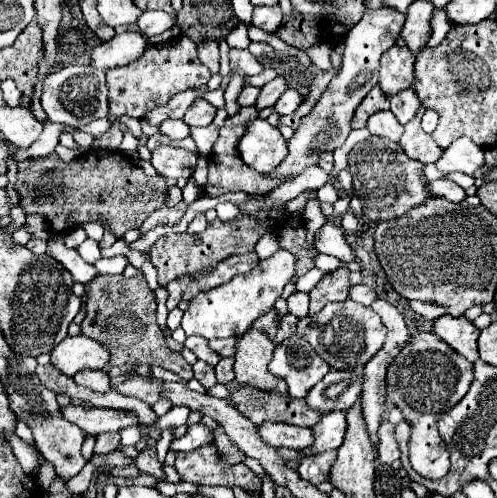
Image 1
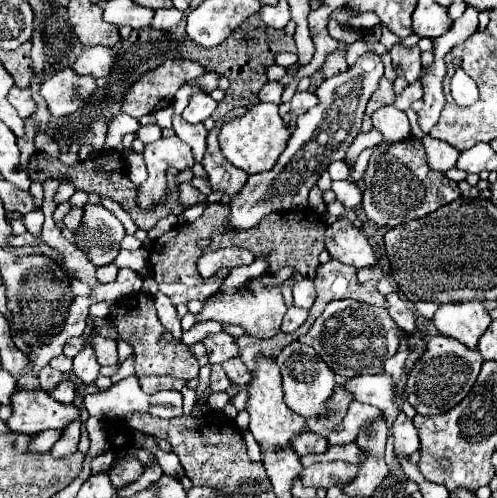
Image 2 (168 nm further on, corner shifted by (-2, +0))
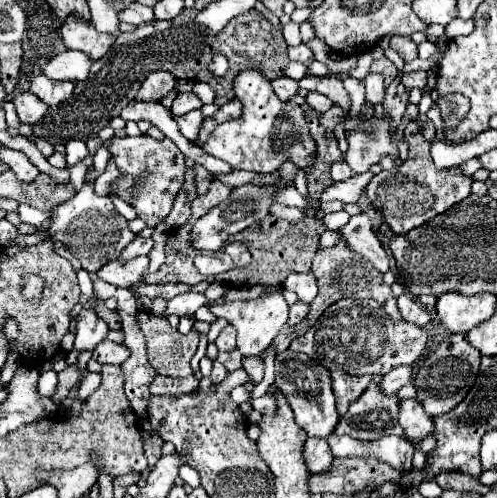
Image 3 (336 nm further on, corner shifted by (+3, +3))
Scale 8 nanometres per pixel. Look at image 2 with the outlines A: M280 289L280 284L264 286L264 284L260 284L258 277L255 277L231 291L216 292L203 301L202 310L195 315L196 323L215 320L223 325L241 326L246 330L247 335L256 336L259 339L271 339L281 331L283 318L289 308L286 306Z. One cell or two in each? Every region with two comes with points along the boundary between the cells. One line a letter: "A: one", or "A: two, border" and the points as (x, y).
A: one

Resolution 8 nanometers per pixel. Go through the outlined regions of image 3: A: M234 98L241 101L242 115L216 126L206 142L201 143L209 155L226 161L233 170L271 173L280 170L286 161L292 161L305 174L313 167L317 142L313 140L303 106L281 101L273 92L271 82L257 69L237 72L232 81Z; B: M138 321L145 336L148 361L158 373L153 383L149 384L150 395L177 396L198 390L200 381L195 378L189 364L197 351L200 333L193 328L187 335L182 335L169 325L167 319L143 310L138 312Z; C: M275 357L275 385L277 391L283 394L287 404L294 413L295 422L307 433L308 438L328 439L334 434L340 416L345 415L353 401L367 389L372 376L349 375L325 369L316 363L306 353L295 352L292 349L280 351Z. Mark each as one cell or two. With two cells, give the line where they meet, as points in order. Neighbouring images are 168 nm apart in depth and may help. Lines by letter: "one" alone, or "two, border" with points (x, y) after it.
A: one
B: two, border (158, 375), (173, 377), (193, 375)
C: two, border (330, 372), (331, 390), (334, 395), (336, 409), (340, 415)

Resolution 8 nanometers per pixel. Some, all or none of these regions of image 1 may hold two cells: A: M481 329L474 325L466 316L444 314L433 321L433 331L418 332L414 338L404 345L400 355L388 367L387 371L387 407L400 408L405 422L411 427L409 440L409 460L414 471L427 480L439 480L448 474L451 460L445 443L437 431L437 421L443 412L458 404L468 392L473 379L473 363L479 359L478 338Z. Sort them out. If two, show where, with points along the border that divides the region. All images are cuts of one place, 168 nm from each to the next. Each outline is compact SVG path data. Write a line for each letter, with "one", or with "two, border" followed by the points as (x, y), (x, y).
A: two, border (432, 332), (452, 347), (472, 363)

